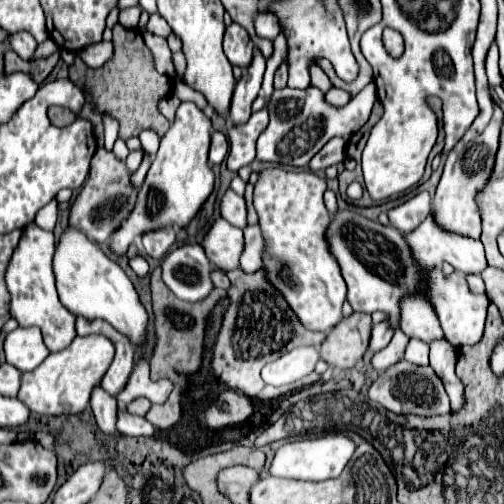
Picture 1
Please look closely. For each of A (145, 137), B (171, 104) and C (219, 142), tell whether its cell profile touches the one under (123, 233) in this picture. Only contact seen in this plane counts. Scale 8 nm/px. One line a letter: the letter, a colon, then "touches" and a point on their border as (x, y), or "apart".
A: touches (158, 146)
B: touches (176, 111)
C: touches (208, 148)

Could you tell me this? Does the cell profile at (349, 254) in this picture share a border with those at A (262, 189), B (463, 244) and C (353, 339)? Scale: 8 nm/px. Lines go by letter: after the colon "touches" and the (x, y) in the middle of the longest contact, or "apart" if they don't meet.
A: touches (335, 259)
B: touches (411, 255)
C: touches (369, 339)

